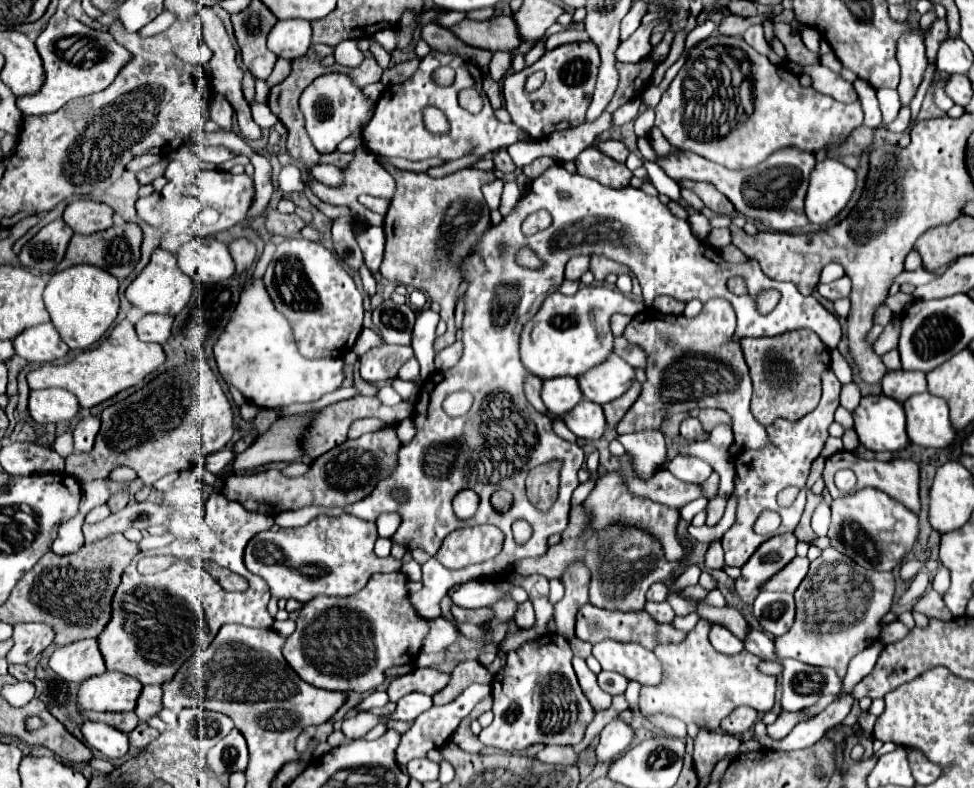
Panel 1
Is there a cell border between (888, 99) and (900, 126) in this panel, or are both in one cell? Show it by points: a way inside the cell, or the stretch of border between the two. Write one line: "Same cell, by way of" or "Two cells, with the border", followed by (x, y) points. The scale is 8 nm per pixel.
Two cells, with the border (886, 127), (887, 124), (890, 124), (898, 116), (899, 110), (902, 108), (902, 105)

